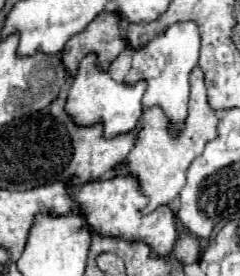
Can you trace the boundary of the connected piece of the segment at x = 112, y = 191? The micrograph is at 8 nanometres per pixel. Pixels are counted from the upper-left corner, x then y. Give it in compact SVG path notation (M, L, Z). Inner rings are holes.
M115 175L111 179L89 181L81 189L75 191L75 201L79 203L79 211L85 213L87 225L95 229L99 235L113 235L127 241L143 241L151 245L153 255L165 257L173 251L177 229L175 229L175 213L169 205L157 207L153 213L143 213L149 199L141 191L141 183L135 175Z

